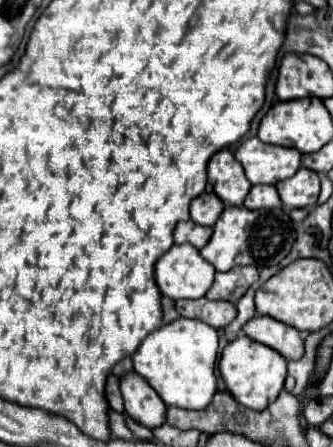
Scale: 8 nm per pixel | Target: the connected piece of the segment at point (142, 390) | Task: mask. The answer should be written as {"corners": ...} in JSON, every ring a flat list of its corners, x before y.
{"corners":[[126,372,120,376,120,392,124,398,124,408,128,416,144,424,146,428,156,428,164,424,166,418,166,404,150,384,142,380,140,374]]}

